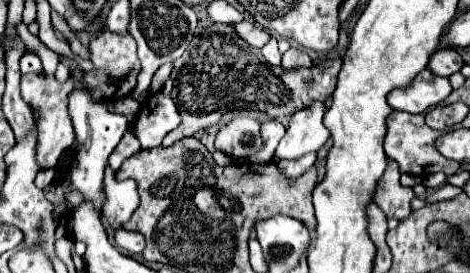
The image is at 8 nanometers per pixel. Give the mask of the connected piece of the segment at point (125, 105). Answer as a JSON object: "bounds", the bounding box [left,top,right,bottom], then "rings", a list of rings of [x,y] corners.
{"bounds":[114,97,140,123],"rings":[[[126,97],[126,99],[118,99],[118,101],[114,101],[114,109],[116,109],[118,113],[126,115],[130,123],[134,123],[134,115],[138,115],[140,105],[138,105],[132,97]]]}

